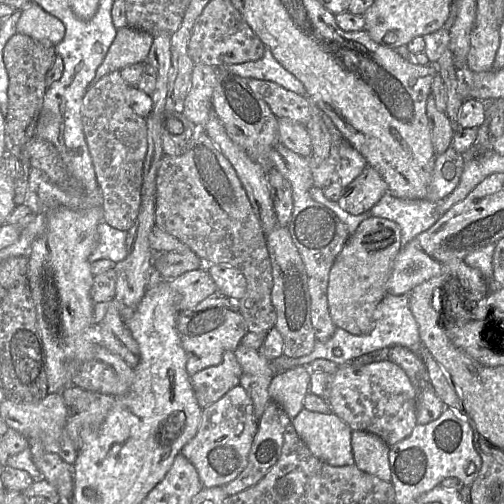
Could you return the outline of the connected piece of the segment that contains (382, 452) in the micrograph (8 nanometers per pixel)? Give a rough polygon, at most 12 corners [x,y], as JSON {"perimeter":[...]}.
{"perimeter":[[352,431],[353,464],[391,481],[390,446],[369,432]]}

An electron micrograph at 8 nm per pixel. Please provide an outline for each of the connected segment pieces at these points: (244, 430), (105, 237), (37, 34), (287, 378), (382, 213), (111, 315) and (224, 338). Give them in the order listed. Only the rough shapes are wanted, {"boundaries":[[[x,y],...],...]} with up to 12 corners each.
{"boundaries":[[[240,385],[181,449],[204,488],[246,467],[258,420]],[[105,222],[89,262],[127,257],[127,232]],[[38,4],[21,12],[17,32],[55,46],[65,25]],[[310,372],[276,373],[268,394],[292,420],[304,408]],[[386,194],[370,217],[395,222],[401,246],[438,219],[437,203]],[[115,299],[100,324],[100,345],[133,369],[138,343],[120,317]],[[220,294],[179,312],[189,376],[221,364],[247,332]]]}

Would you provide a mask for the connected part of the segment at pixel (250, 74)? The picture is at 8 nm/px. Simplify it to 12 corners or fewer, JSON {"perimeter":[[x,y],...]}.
{"perimeter":[[266,47],[259,60],[228,65],[245,79],[270,81],[300,96],[303,84]]}

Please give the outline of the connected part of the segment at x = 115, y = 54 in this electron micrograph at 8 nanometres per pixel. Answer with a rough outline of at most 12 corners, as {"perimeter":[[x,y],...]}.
{"perimeter":[[130,26],[115,39],[90,86],[110,72],[146,62],[154,36]]}

